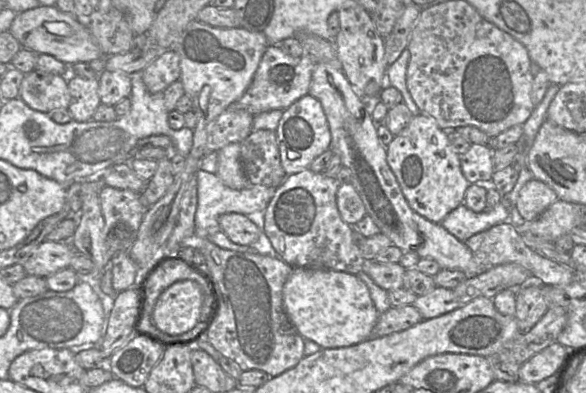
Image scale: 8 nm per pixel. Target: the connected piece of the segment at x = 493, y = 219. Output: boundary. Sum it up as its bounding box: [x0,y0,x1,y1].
[440,202,509,242]

